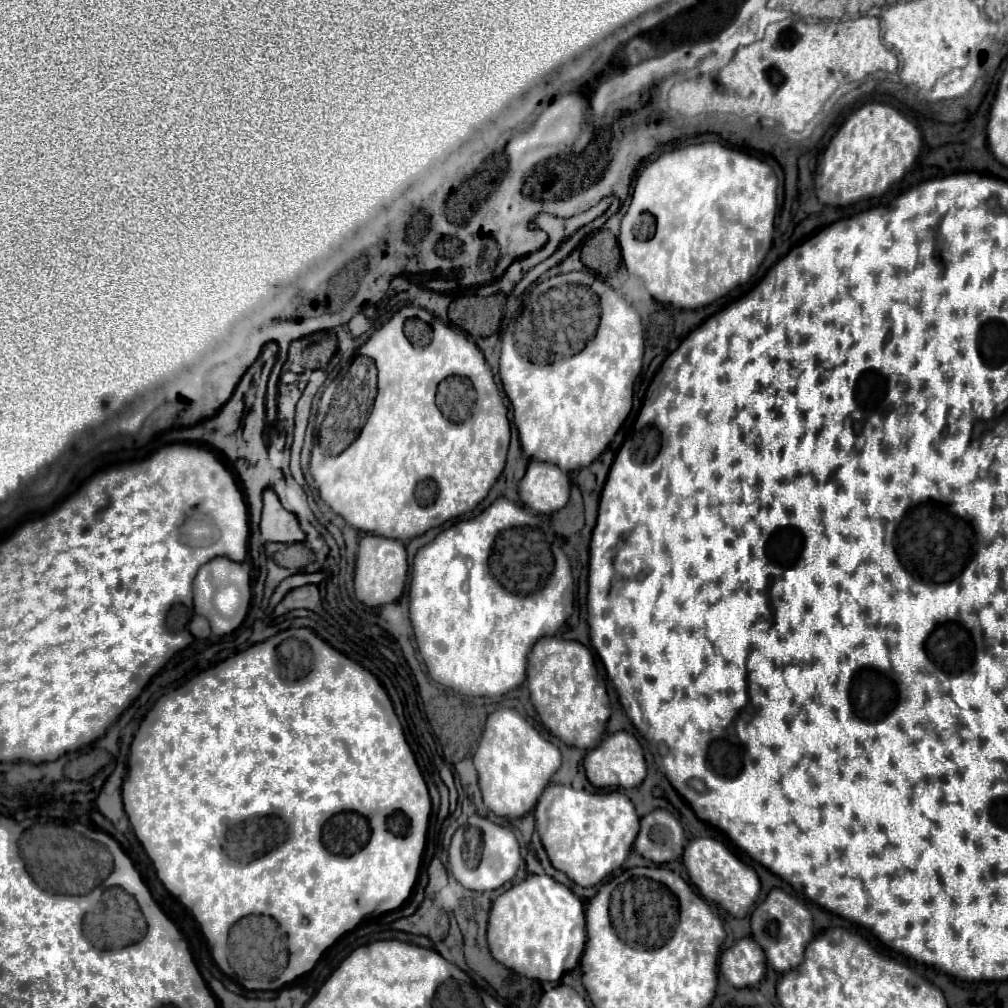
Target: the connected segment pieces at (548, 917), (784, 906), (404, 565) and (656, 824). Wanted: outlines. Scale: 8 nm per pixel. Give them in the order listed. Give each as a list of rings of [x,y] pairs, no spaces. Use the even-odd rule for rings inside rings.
[[[530,874],[524,882],[500,894],[488,918],[488,946],[492,956],[520,976],[542,983],[559,981],[575,968],[586,942],[584,906],[570,888],[550,876]]]
[[[780,888],[770,890],[768,898],[752,912],[750,922],[752,922],[754,940],[758,940],[758,944],[762,946],[762,950],[766,954],[768,964],[776,972],[792,970],[802,962],[804,948],[812,940],[812,916],[804,908],[804,904],[800,904],[794,896],[786,894]]]
[[[366,534],[360,540],[358,558],[356,558],[354,588],[356,588],[356,598],[362,604],[376,608],[376,606],[396,602],[404,592],[406,576],[408,576],[408,560],[406,560],[406,548],[400,540],[390,540],[390,538],[372,536],[372,534]]]
[[[658,808],[642,818],[634,850],[654,864],[664,864],[678,860],[685,845],[686,838],[680,820],[668,810]]]

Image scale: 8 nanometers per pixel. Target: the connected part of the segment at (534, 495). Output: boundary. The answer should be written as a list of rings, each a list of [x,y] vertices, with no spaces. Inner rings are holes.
[[[532,460],[518,492],[530,510],[552,514],[566,506],[570,494],[570,478],[554,464]]]

